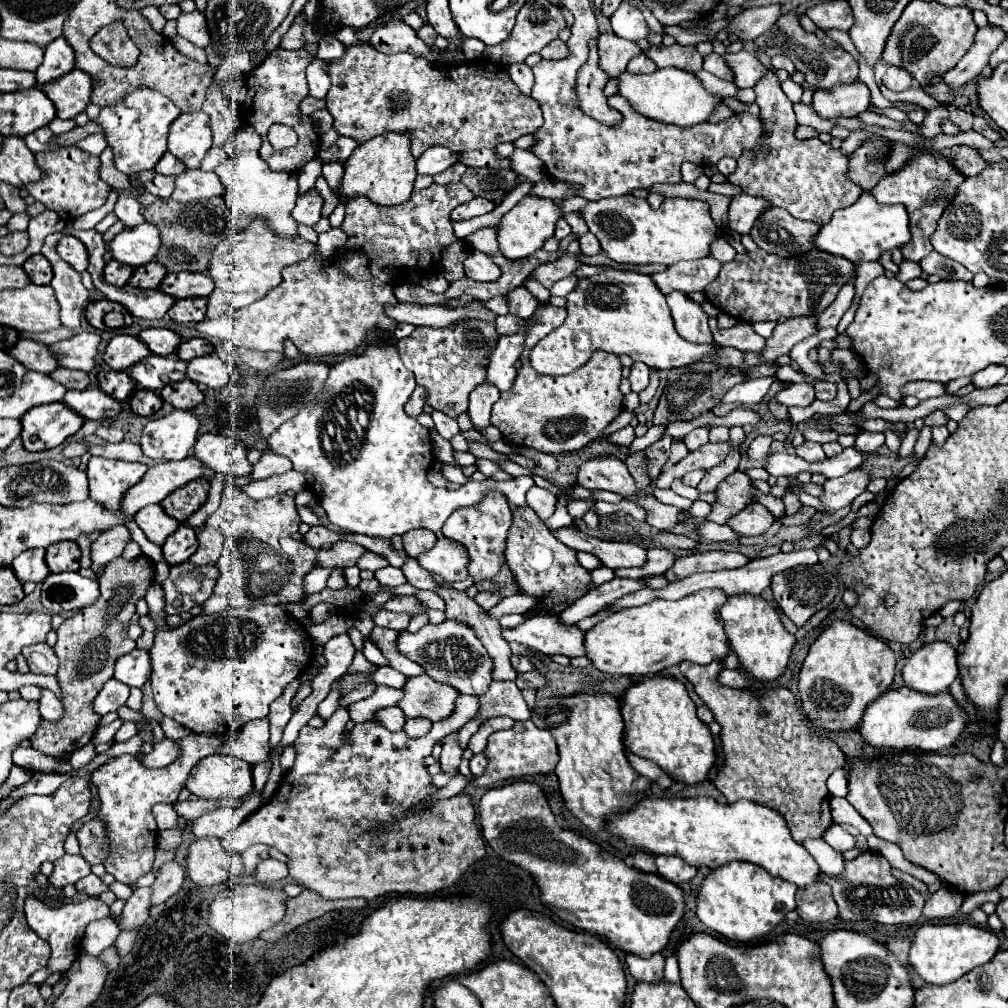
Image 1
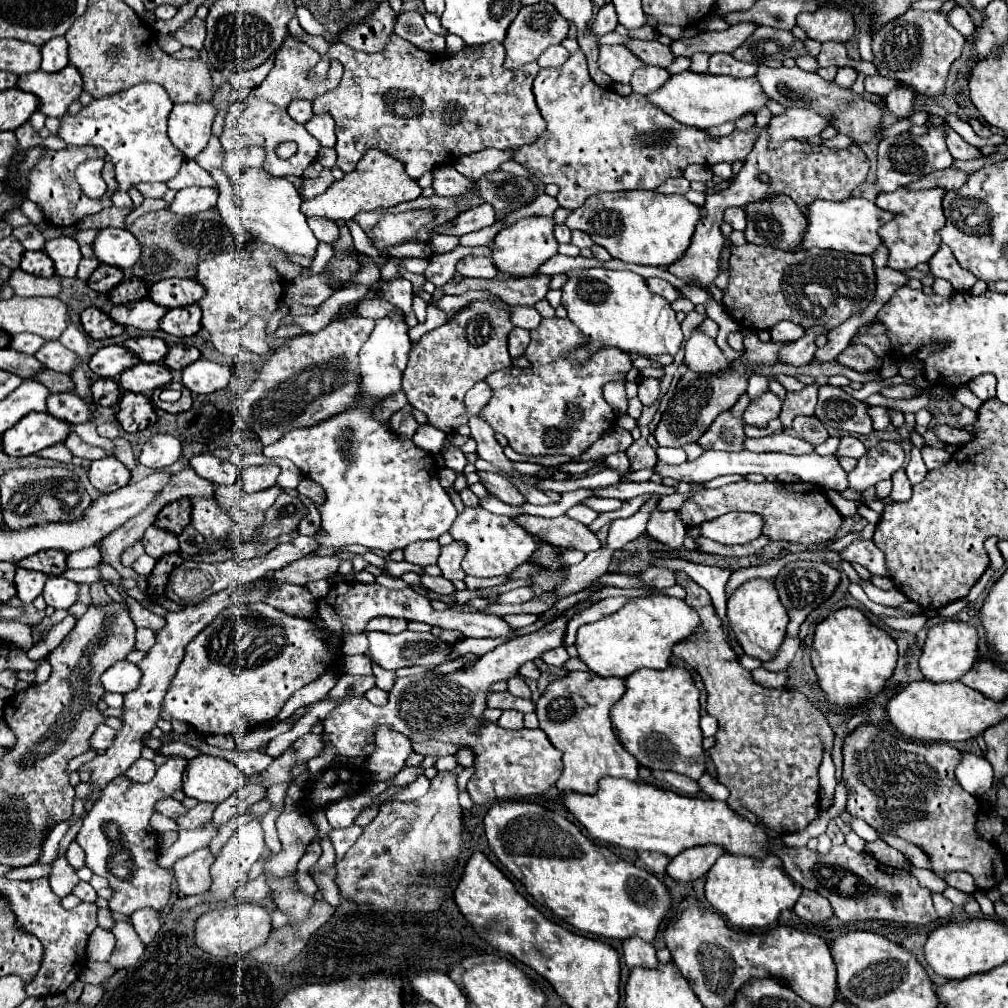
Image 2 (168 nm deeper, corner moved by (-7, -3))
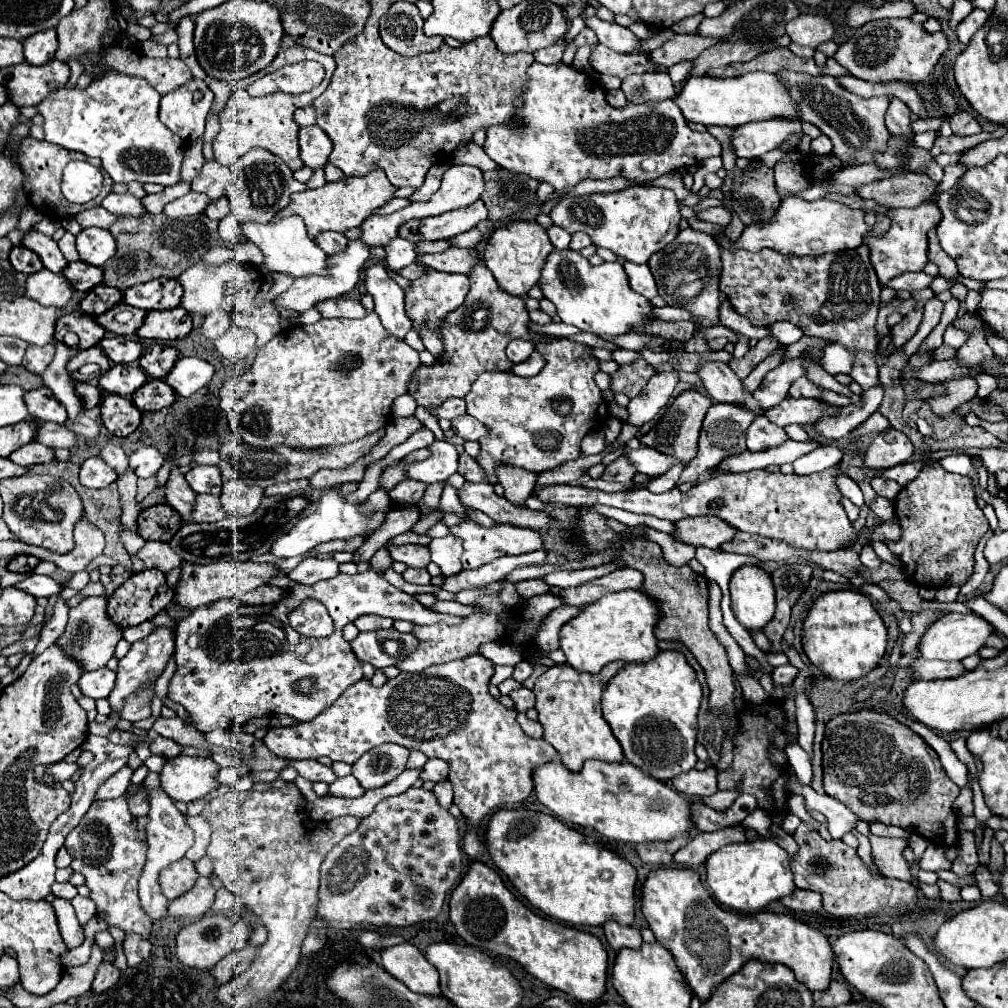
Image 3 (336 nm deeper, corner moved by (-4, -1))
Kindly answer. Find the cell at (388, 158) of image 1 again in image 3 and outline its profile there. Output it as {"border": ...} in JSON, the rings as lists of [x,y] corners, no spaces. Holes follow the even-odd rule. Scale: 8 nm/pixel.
{"border":[[[376,169],[364,177],[344,177],[336,183],[326,183],[320,189],[306,189],[302,193],[292,195],[292,201],[286,209],[278,213],[278,219],[288,215],[300,215],[306,223],[306,231],[310,239],[316,239],[324,231],[338,231],[346,233],[352,227],[360,227],[364,219],[378,207],[382,207],[386,201],[392,199],[392,193],[396,187],[388,183],[384,171]]]}

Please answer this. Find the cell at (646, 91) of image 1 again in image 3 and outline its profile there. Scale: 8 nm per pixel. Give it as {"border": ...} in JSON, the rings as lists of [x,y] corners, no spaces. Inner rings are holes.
{"border":[[[746,73],[742,77],[692,77],[684,83],[680,95],[674,97],[686,121],[702,123],[702,125],[726,125],[738,127],[748,121],[764,121],[764,119],[798,119],[798,107],[790,97],[786,81],[782,81],[776,73]]]}

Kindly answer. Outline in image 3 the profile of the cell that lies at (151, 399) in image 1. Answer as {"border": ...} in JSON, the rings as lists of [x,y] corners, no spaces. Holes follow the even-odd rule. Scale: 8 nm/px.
{"border":[[[102,393],[100,417],[102,425],[116,437],[126,437],[140,425],[140,411],[132,405],[130,399],[120,395]]]}

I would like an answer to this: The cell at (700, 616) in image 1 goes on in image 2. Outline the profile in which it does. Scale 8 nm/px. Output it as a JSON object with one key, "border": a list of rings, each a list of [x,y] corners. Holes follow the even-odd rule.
{"border":[[[639,597],[629,601],[623,609],[613,613],[611,617],[603,617],[595,623],[583,625],[577,631],[577,649],[579,649],[579,659],[587,663],[587,667],[601,675],[601,677],[621,677],[627,679],[631,673],[647,667],[647,669],[667,669],[669,659],[673,655],[673,645],[691,637],[691,633],[701,631],[701,621],[695,609],[691,609],[683,599],[677,597]]]}

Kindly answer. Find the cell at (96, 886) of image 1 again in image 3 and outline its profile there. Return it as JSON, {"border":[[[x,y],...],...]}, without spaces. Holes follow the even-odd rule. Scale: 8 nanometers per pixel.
{"border":[[[54,883],[52,885],[52,895],[70,901],[72,897],[76,897],[76,887],[70,885],[70,883]]]}

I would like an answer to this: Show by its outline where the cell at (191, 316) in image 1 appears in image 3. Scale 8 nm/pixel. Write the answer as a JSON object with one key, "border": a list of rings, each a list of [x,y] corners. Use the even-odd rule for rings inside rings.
{"border":[[[184,307],[168,309],[168,311],[150,311],[142,327],[136,331],[138,337],[144,339],[182,339],[190,333],[192,319]]]}

